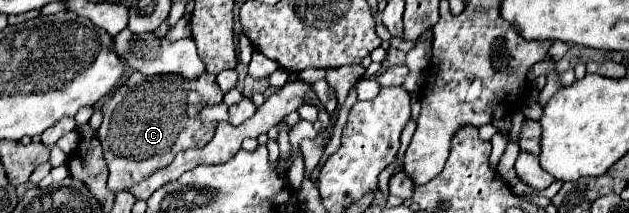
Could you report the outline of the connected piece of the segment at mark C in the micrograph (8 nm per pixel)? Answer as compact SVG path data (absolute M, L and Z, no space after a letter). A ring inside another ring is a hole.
M134 72L110 100L102 106L102 124L98 140L108 166L108 190L118 194L146 180L152 172L172 164L178 152L204 148L212 140L216 124L202 126L196 114L206 104L222 102L224 92L216 84L216 76L204 72L200 80L180 80L180 76L144 76Z

